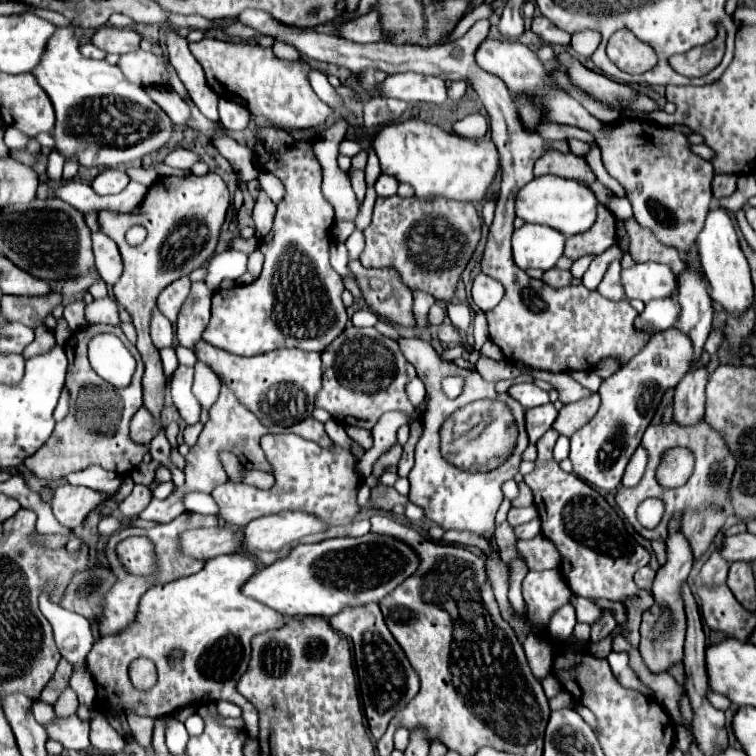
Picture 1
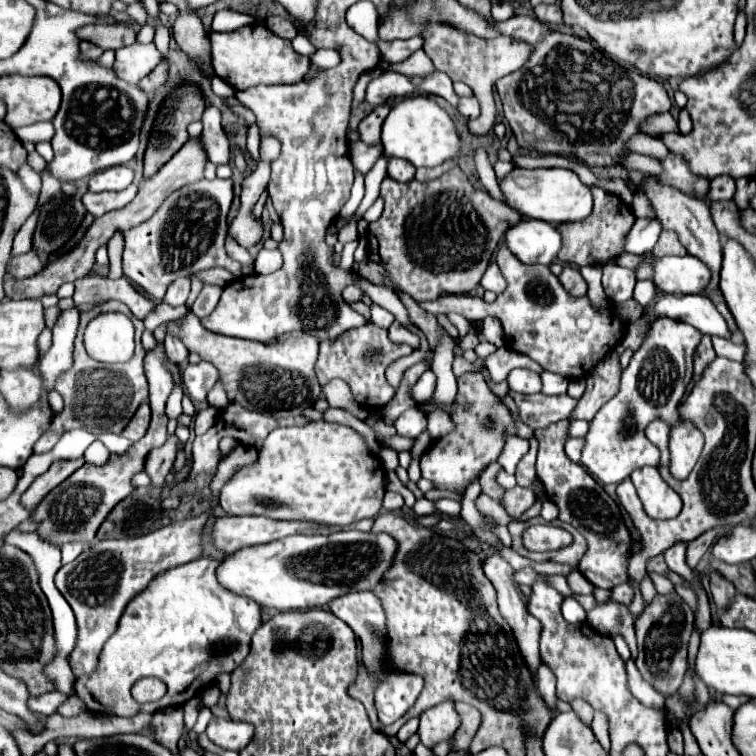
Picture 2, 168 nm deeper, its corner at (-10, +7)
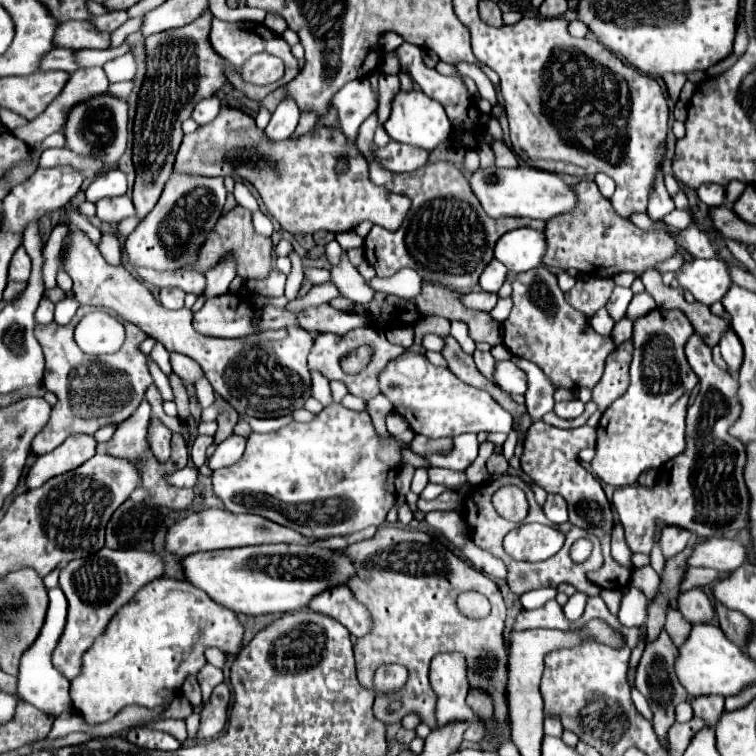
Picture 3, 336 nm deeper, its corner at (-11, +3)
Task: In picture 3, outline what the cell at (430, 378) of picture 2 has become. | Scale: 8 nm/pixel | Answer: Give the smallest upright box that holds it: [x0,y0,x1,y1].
[379,350,511,438]

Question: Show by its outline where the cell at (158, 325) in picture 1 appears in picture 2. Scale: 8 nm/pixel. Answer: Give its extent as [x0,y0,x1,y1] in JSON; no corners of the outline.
[164,334,188,364]

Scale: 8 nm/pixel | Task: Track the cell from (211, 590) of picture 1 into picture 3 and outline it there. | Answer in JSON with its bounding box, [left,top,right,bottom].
[71,578,243,726]

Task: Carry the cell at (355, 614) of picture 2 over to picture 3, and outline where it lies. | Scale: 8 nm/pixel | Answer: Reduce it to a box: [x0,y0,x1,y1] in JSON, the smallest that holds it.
[309,586,371,636]

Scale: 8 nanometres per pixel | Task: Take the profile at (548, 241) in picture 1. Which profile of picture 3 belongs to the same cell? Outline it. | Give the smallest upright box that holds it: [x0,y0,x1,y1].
[495,228,545,274]

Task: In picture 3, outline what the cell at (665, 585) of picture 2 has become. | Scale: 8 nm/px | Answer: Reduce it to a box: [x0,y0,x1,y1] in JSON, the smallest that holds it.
[677,588,715,624]

